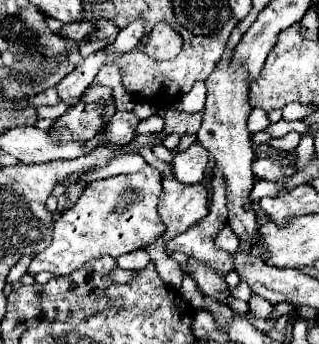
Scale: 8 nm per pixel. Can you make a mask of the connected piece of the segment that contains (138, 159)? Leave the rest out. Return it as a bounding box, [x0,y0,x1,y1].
[76,154,146,184]

